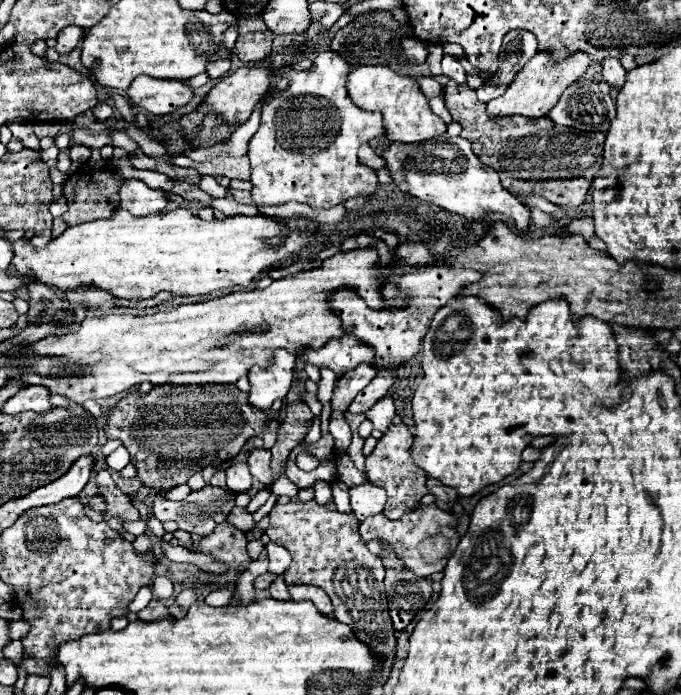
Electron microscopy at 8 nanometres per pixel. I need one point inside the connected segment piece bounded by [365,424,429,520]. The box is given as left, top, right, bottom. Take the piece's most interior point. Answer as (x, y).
(390, 467)

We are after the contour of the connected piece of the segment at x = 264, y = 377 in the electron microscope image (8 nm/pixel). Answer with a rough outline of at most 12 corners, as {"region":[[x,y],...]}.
{"region":[[295,356],[249,370],[249,404],[267,412],[293,382]]}

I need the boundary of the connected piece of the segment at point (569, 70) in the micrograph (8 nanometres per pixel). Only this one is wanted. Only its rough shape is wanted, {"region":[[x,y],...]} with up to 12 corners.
{"region":[[537,52],[487,104],[489,116],[543,118],[587,70],[579,52]]}

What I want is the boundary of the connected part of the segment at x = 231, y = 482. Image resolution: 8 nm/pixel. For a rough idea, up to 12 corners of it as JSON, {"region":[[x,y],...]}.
{"region":[[233,462],[227,472],[227,490],[251,490],[253,476],[245,462]]}

